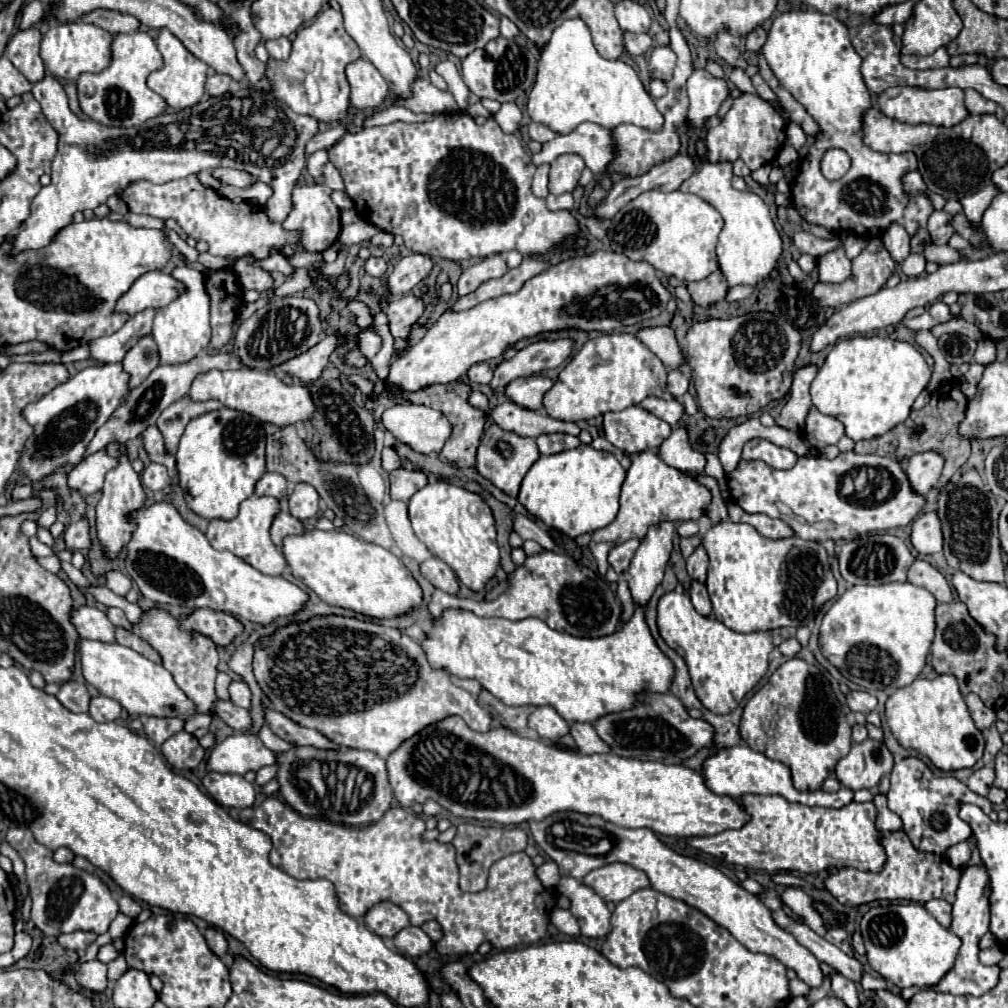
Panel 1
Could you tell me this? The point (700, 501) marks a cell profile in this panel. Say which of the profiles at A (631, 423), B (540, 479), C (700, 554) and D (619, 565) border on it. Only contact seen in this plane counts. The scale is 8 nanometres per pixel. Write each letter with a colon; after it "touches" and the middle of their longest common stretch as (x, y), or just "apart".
A: touches (644, 450)
B: touches (619, 506)
C: apart
D: touches (616, 545)

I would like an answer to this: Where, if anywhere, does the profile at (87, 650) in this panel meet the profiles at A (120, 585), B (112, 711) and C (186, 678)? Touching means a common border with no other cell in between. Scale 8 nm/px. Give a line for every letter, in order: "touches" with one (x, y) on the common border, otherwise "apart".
A: apart
B: touches (111, 698)
C: touches (180, 688)

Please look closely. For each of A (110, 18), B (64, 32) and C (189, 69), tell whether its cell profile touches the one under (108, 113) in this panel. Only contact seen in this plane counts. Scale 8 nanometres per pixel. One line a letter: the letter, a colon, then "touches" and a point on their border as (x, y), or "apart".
A: touches (127, 32)
B: touches (103, 68)
C: touches (155, 70)

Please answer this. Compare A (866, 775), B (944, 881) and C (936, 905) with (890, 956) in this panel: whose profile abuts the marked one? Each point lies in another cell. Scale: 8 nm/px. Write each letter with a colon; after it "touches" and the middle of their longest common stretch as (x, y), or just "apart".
A: apart
B: touches (916, 902)
C: touches (934, 917)

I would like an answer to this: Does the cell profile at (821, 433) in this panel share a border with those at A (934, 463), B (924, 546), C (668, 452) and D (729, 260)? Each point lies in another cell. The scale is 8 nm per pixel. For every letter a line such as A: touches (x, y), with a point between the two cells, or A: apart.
A: apart
B: apart
C: apart
D: apart

